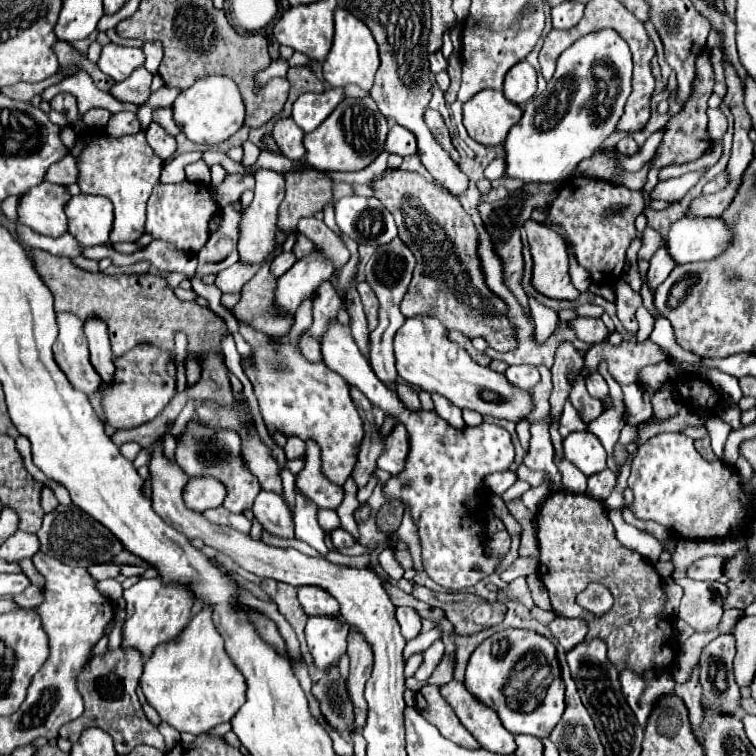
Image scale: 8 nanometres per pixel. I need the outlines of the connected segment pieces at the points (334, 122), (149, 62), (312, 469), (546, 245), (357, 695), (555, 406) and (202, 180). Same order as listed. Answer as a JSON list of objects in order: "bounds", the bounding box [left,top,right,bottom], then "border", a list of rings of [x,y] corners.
[{"bounds":[305,98,387,172],"border":[[[345,98],[333,114],[313,132],[305,134],[305,164],[315,170],[337,170],[337,172],[357,172],[367,168],[383,152],[387,120],[377,110],[373,98]]]},{"bounds":[143,40,163,74],"border":[[[149,40],[143,44],[143,52],[145,52],[145,68],[155,74],[159,68],[159,62],[163,58],[163,46],[157,40]]]},{"bounds":[297,438,341,510],"border":[[[309,438],[305,440],[307,446],[307,466],[305,472],[297,476],[297,486],[303,490],[307,498],[311,498],[319,508],[337,510],[341,504],[341,486],[325,478],[321,470],[321,448],[319,444]]]},{"bounds":[525,218,579,300],"border":[[[531,218],[525,222],[525,230],[527,230],[529,246],[531,246],[531,256],[533,256],[533,286],[549,298],[575,300],[579,296],[579,290],[573,286],[573,282],[569,278],[567,246],[565,246],[563,238],[555,230],[551,230],[551,228],[547,228]]]},{"bounds":[347,630,373,730],"border":[[[355,630],[349,632],[347,642],[349,642],[347,654],[351,658],[347,690],[349,690],[349,698],[355,706],[355,728],[363,730],[365,718],[367,718],[367,702],[363,698],[363,688],[365,688],[365,682],[369,680],[369,674],[371,674],[373,654],[371,654],[369,644]]]},{"bounds":[551,342,583,422],"border":[[[561,342],[555,352],[555,364],[551,368],[553,372],[553,392],[551,392],[551,420],[559,422],[563,404],[571,390],[571,380],[575,374],[583,368],[583,356],[573,348],[571,342]]]},{"bounds":[185,160,211,186],"border":[[[199,160],[199,162],[195,162],[195,164],[185,166],[185,176],[187,176],[187,180],[189,180],[189,182],[193,182],[193,184],[209,186],[209,182],[211,182],[209,166],[207,166],[203,160]]]}]

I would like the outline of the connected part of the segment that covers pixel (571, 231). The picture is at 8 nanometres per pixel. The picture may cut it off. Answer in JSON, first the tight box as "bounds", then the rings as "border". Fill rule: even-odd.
{"bounds":[549,176,645,284],"border":[[[575,176],[559,188],[557,200],[549,206],[551,222],[565,228],[577,262],[589,270],[595,284],[609,284],[619,278],[625,266],[627,248],[637,238],[635,218],[643,212],[645,202],[641,192],[629,190],[625,186],[615,186],[605,180],[595,180],[587,176]],[[613,206],[625,206],[621,214],[609,214]]]}

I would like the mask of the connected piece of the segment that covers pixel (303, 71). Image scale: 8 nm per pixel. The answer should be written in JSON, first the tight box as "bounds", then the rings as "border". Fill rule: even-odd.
{"bounds":[279,66,323,116],"border":[[[293,66],[287,72],[287,80],[291,82],[291,90],[289,90],[289,98],[285,102],[285,108],[279,116],[287,116],[291,112],[291,104],[297,100],[299,94],[305,92],[323,92],[323,82],[317,80],[317,76],[307,68],[307,66]]]}

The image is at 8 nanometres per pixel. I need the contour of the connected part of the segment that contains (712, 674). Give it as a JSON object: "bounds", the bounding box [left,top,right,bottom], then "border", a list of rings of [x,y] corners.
{"bounds":[699,634,741,714],"border":[[[723,634],[711,640],[699,658],[703,704],[729,714],[735,714],[741,708],[739,686],[733,678],[733,656],[735,638],[733,634]]]}

